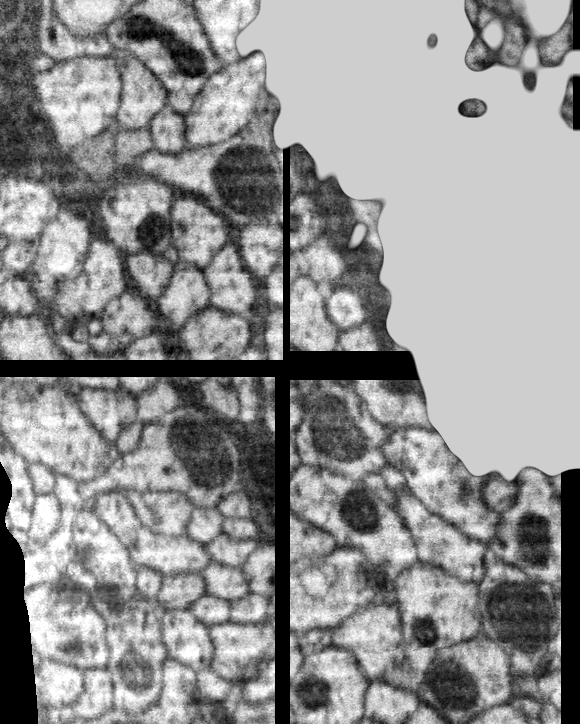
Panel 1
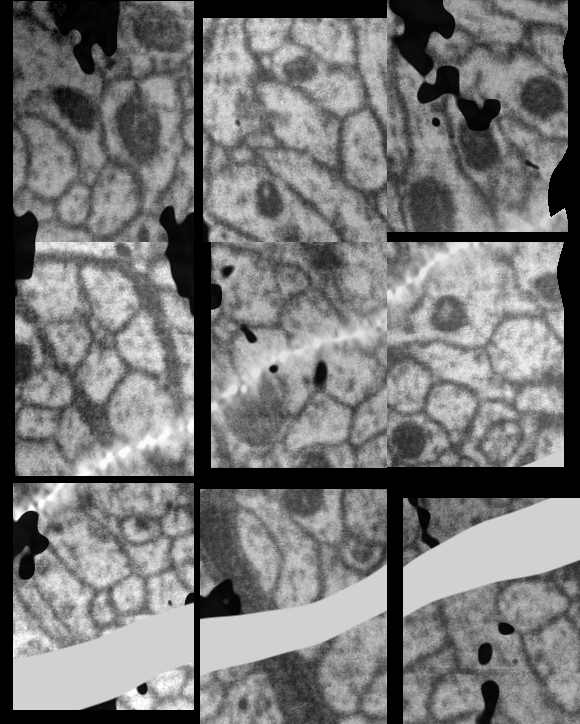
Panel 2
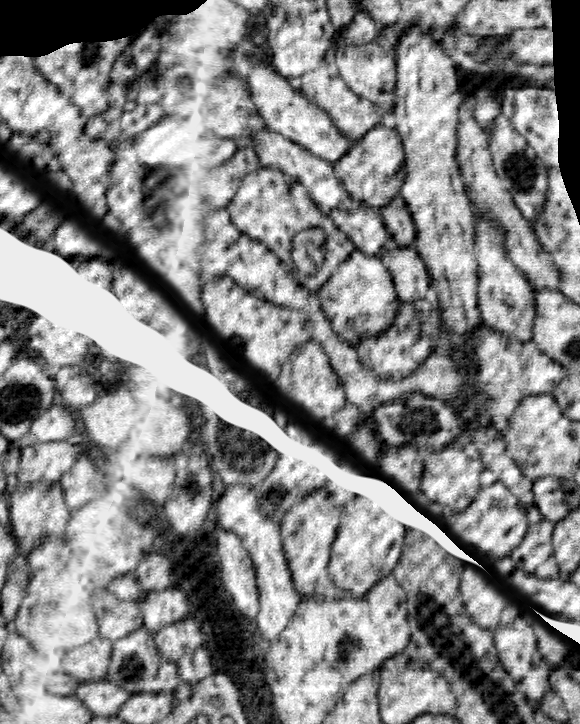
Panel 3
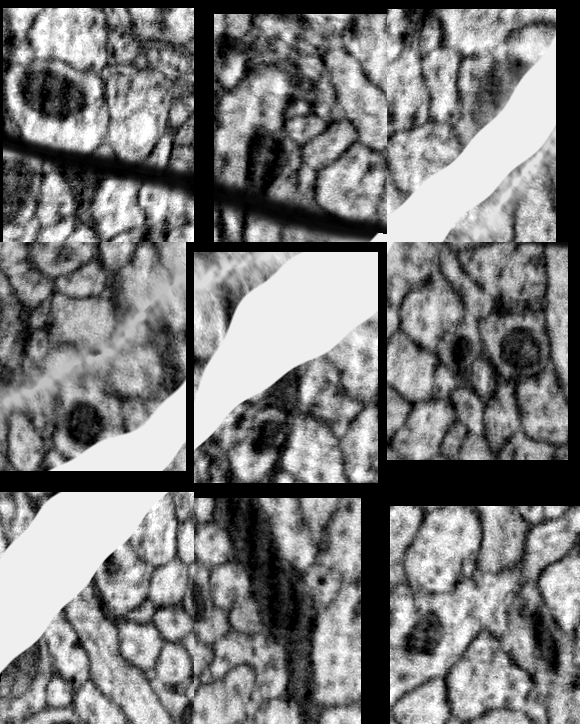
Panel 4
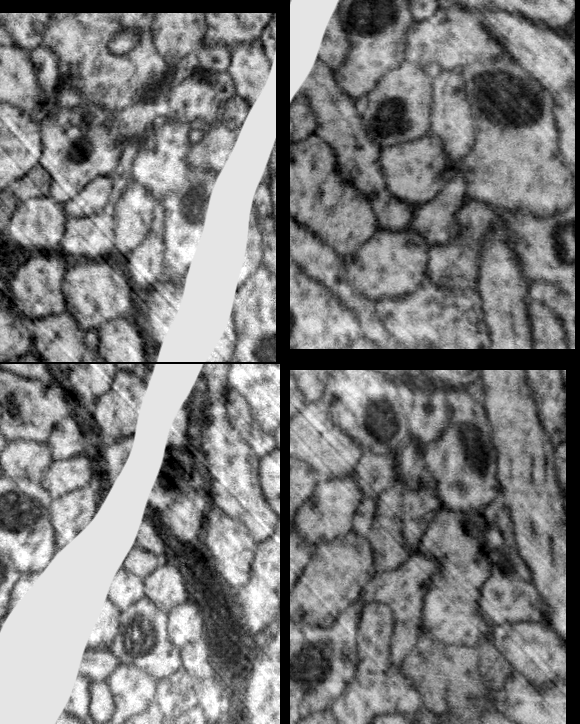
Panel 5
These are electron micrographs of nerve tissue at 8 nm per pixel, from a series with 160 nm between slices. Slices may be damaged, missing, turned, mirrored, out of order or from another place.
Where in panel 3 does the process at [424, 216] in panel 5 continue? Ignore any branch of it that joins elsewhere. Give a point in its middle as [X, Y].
[398, 218]

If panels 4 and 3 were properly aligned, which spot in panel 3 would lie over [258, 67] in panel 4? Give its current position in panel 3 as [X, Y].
[144, 140]

